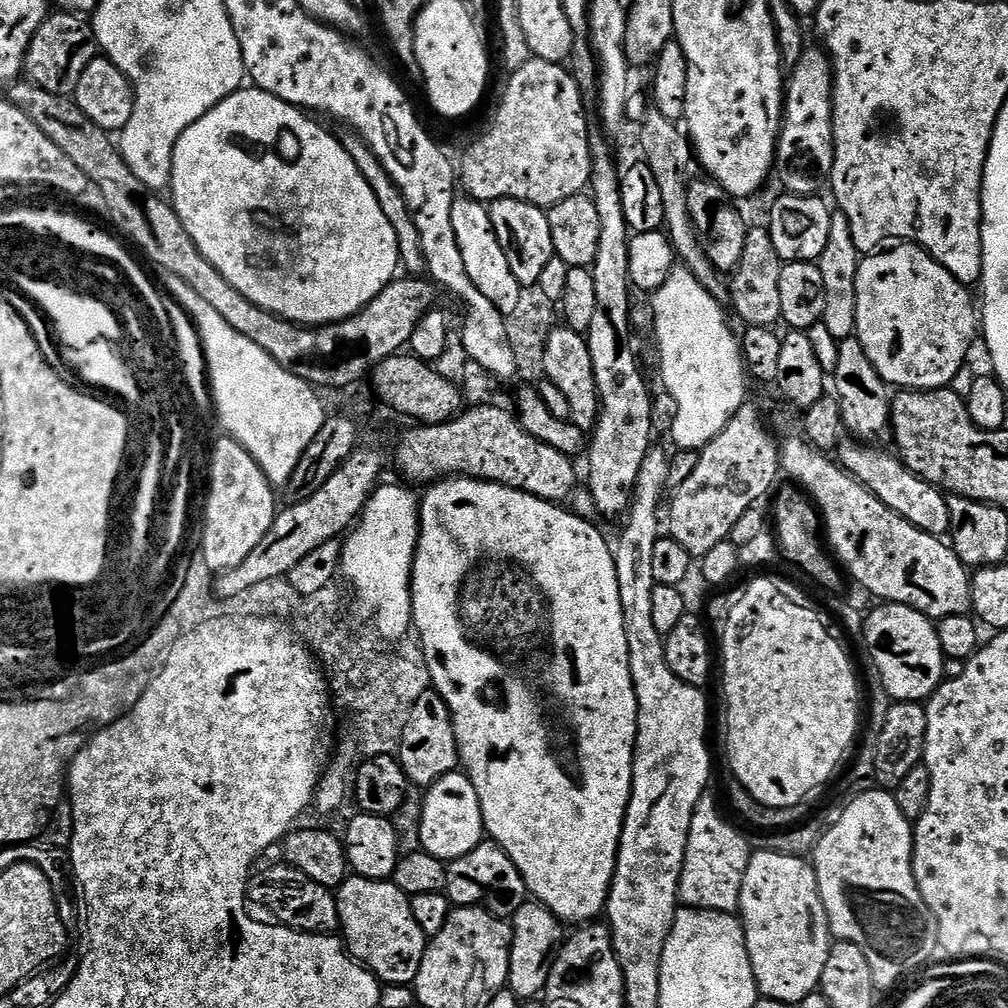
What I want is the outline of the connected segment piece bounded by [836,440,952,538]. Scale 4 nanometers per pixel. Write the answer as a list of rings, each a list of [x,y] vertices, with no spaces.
[[[841,441],[836,451],[836,458],[839,465],[854,477],[866,490],[870,490],[890,510],[894,510],[906,522],[913,524],[918,530],[929,532],[931,536],[941,538],[949,535],[952,523],[948,513],[948,496],[941,489],[935,488],[930,482],[918,478],[909,470],[895,455],[887,456],[884,452],[879,452],[876,448],[868,448],[867,443]]]

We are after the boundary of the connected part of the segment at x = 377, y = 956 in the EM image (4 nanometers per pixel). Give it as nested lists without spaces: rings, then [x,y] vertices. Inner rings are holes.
[[[352,874],[334,892],[342,944],[353,960],[364,965],[381,985],[408,986],[418,974],[426,937],[414,922],[410,897],[391,880],[371,880]]]

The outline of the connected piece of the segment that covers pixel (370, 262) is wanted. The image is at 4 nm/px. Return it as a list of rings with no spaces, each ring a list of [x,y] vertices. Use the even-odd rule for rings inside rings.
[[[244,86],[222,102],[218,102],[209,112],[202,114],[177,138],[172,148],[172,173],[170,175],[170,203],[186,234],[194,242],[194,246],[218,270],[242,298],[254,302],[262,310],[274,316],[280,316],[291,324],[319,326],[336,324],[340,320],[350,318],[356,312],[361,312],[382,289],[391,284],[397,275],[396,268],[401,267],[400,247],[394,234],[394,226],[390,226],[390,218],[382,214],[382,206],[378,206],[378,198],[374,198],[374,190],[370,182],[358,170],[354,158],[344,149],[339,139],[335,140],[320,124],[311,120],[313,117],[307,111],[301,110],[295,104],[288,104],[274,94],[264,92],[255,86]]]

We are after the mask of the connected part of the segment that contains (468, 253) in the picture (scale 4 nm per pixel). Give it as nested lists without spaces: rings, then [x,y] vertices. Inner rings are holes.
[[[453,199],[450,222],[454,224],[454,238],[458,242],[462,262],[466,262],[466,274],[470,274],[470,282],[474,282],[474,286],[478,286],[478,290],[482,290],[482,294],[494,302],[499,312],[512,312],[518,304],[522,285],[514,278],[514,274],[510,274],[510,262],[506,262],[506,254],[502,254],[488,208],[481,201],[463,199]]]

